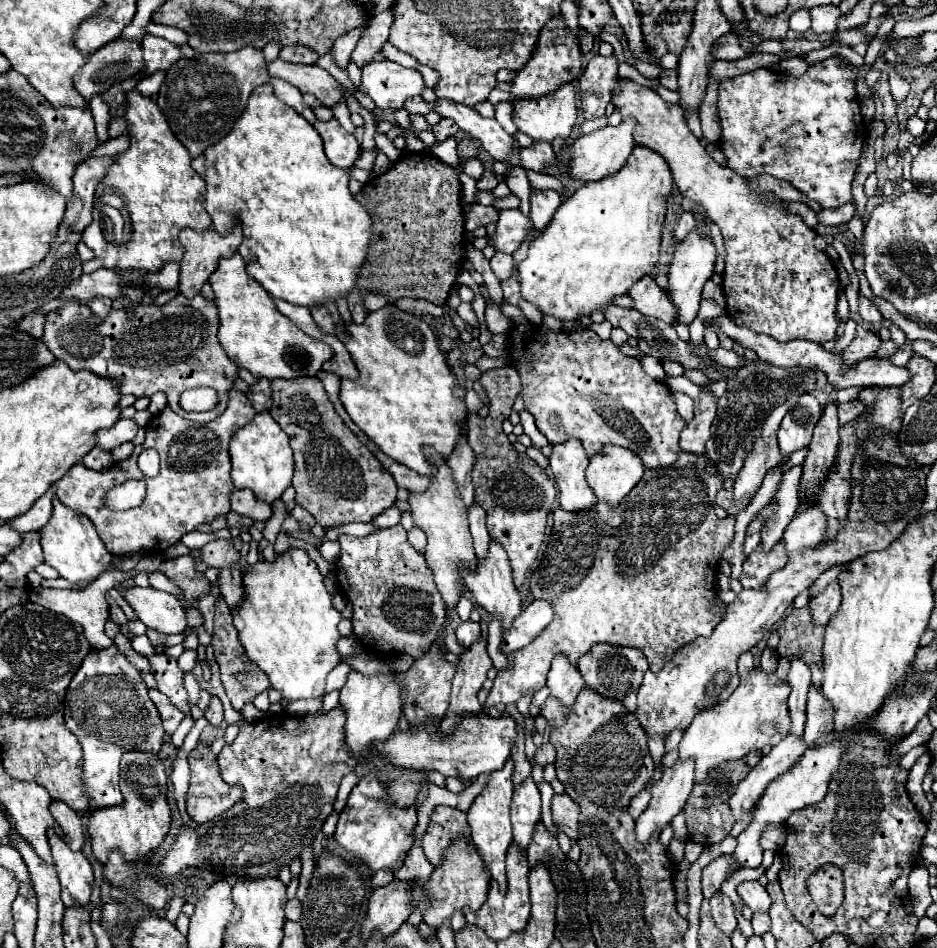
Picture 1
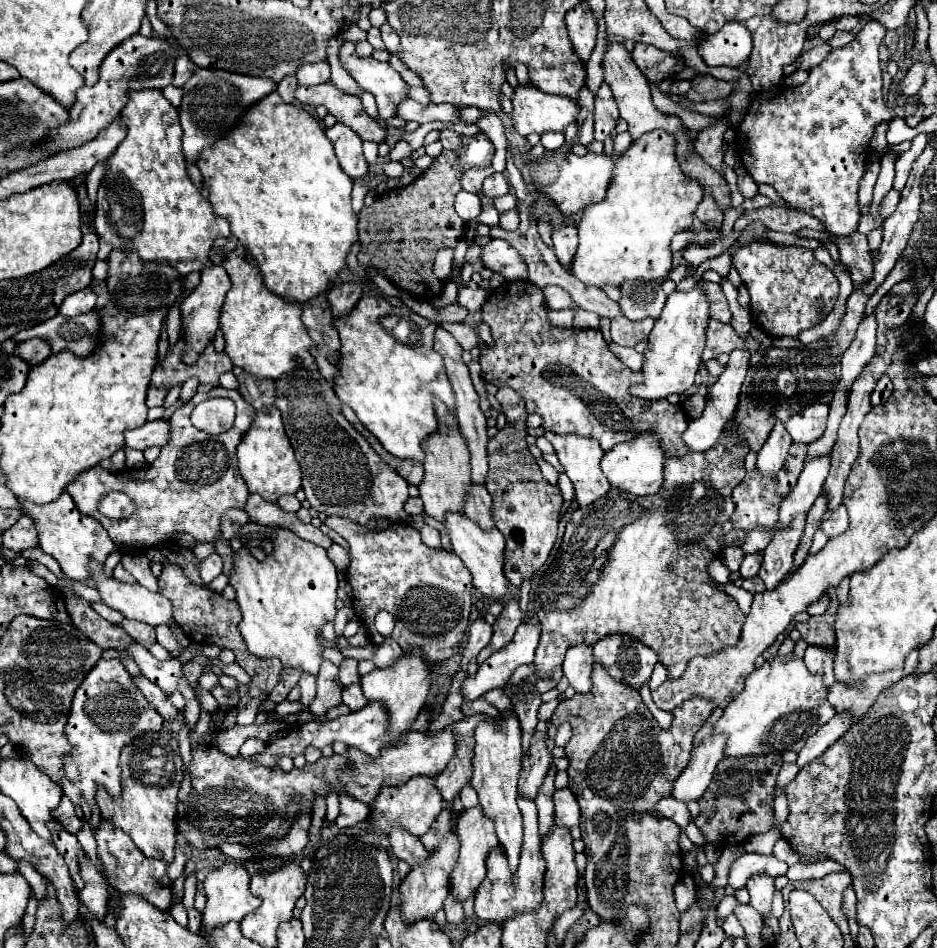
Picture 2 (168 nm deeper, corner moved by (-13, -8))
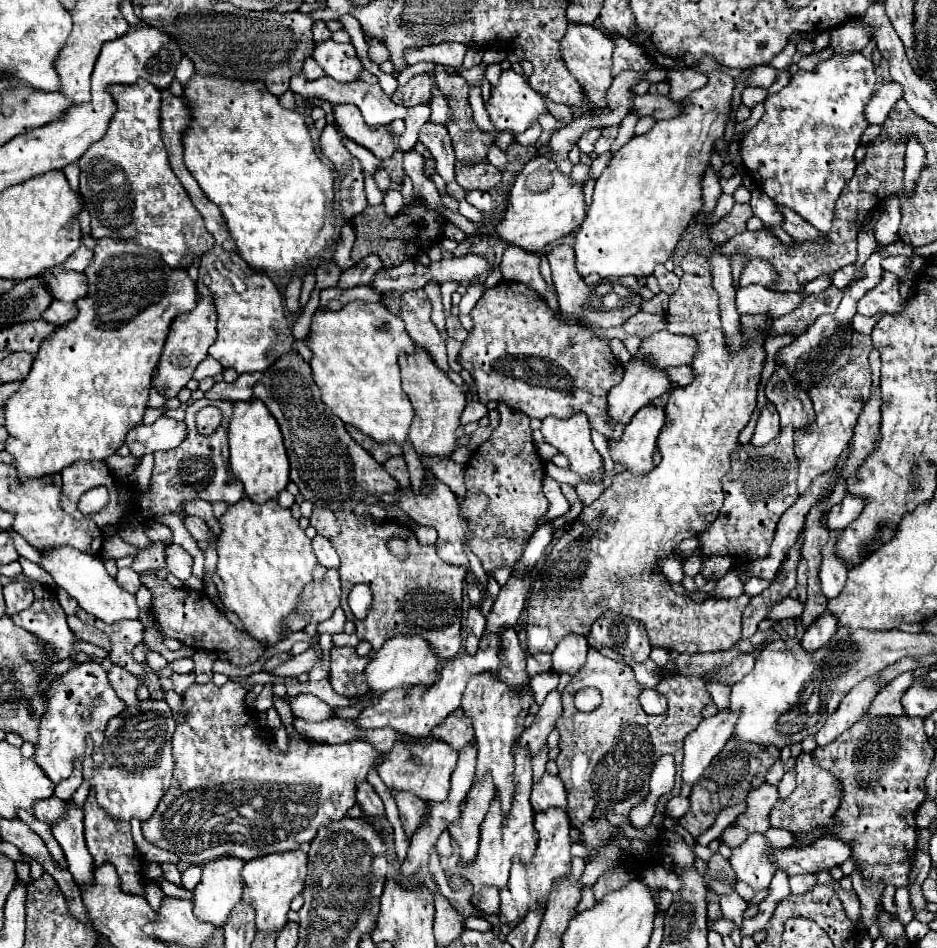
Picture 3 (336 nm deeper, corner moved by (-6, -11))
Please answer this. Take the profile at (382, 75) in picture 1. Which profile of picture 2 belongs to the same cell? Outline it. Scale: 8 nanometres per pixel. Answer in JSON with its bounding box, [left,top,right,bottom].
[339,41,409,119]

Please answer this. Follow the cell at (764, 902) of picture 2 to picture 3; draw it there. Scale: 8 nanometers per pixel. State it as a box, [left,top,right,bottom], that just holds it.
[730,834,776,892]

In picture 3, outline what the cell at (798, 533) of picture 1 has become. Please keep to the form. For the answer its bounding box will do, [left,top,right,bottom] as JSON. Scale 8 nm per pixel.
[828,492,866,530]

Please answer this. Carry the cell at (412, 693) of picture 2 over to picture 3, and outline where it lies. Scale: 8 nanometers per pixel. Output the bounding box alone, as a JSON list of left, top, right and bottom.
[366,634,438,690]

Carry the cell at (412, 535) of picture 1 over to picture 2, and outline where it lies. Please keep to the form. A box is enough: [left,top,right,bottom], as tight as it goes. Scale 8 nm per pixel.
[421,525,441,549]

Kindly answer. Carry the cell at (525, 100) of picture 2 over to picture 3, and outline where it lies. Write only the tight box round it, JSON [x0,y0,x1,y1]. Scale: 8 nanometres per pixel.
[486,70,546,136]

